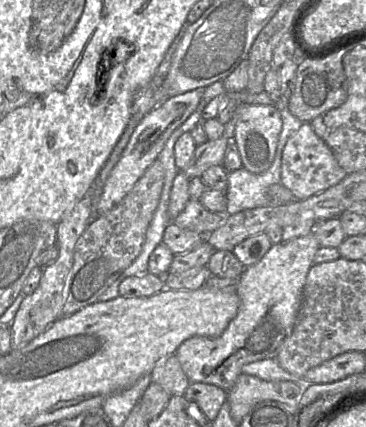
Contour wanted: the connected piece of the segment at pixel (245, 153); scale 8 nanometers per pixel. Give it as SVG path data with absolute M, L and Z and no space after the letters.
M238 103L233 141L238 148L242 165L254 174L268 170L276 153L279 134L282 129L280 112L276 105Z

